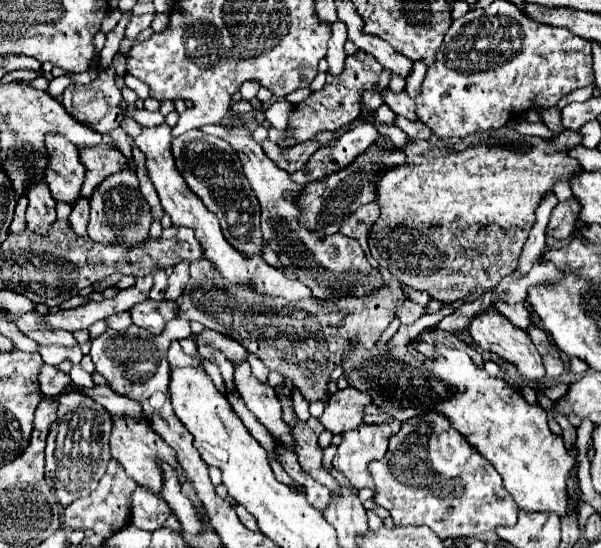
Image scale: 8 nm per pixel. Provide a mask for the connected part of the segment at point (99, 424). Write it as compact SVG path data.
M67 393L57 399L57 421L51 423L45 449L45 475L55 483L55 495L63 507L87 497L103 477L111 459L109 435L111 415L107 409L81 393Z

